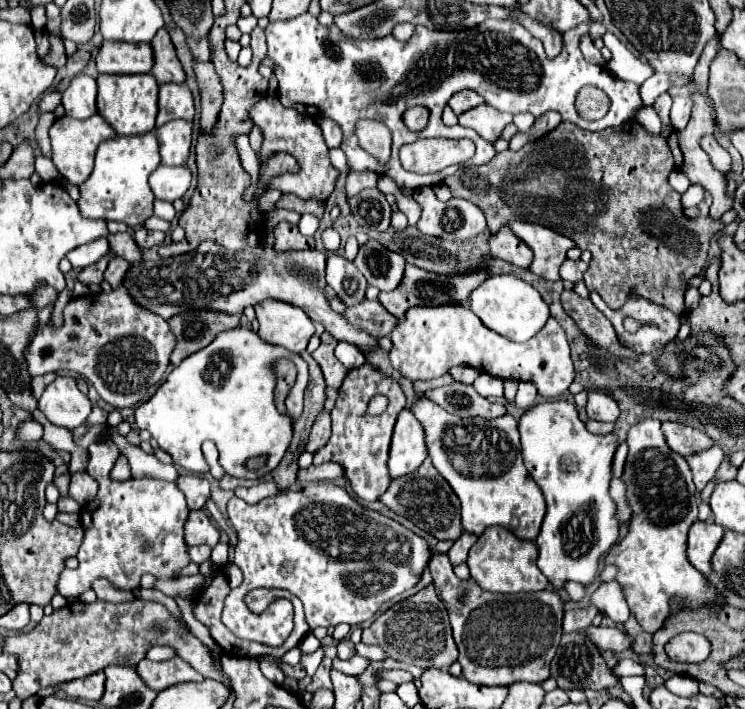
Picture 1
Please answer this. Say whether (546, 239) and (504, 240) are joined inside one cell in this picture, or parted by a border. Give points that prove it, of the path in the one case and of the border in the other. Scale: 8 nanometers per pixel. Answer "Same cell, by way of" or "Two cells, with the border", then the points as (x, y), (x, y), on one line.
Two cells, with the border (506, 225), (533, 252), (533, 260), (532, 264), (530, 264), (529, 269)

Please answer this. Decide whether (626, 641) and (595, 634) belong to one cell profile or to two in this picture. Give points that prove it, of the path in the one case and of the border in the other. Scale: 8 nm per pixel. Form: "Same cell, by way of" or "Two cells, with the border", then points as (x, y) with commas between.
Same cell, by way of (611, 645)

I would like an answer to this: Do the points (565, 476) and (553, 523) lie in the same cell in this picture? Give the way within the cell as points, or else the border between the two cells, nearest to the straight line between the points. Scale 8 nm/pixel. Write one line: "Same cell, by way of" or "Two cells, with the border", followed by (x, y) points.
Same cell, by way of (555, 519)

